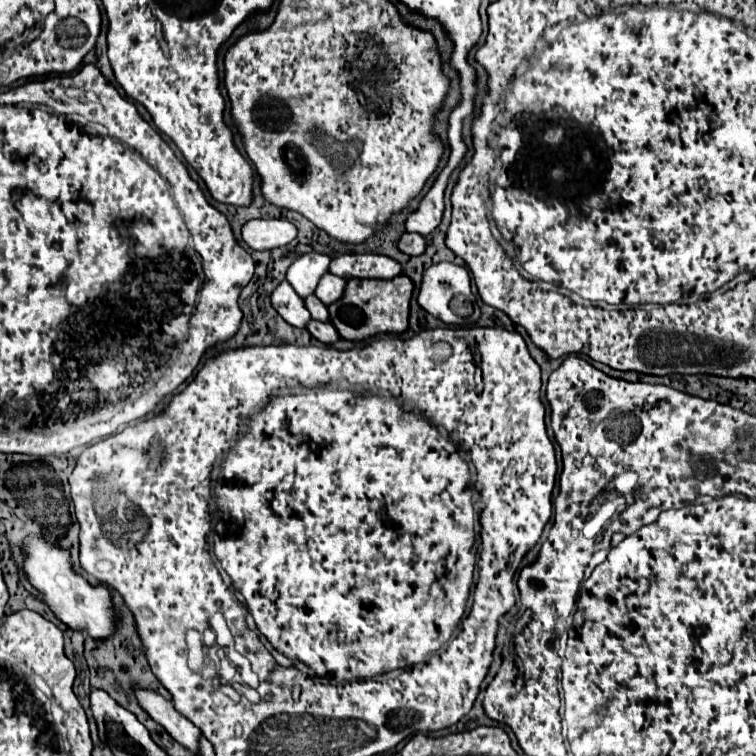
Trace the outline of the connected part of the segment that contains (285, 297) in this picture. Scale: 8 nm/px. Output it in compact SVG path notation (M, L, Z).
M286 280L280 282L280 286L272 292L272 306L292 326L306 328L306 324L312 320L310 312L306 312L306 304L302 304L302 298Z

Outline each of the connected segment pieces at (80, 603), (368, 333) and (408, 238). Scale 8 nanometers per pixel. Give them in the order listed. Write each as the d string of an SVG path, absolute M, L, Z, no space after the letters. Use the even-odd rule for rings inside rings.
M28 538L24 542L28 558L24 562L24 572L28 574L34 588L42 594L46 604L54 610L54 614L68 626L86 630L92 638L106 638L114 632L114 612L110 590L106 586L92 586L88 580L78 576L72 570L70 556L66 550L60 550L54 540L44 538Z
M398 276L394 280L348 280L344 296L330 304L330 322L336 326L338 334L346 340L362 342L376 334L402 334L408 330L410 300L414 284L408 276Z
M406 232L400 240L398 240L398 248L410 256L420 256L426 250L426 240L420 234L412 234Z

